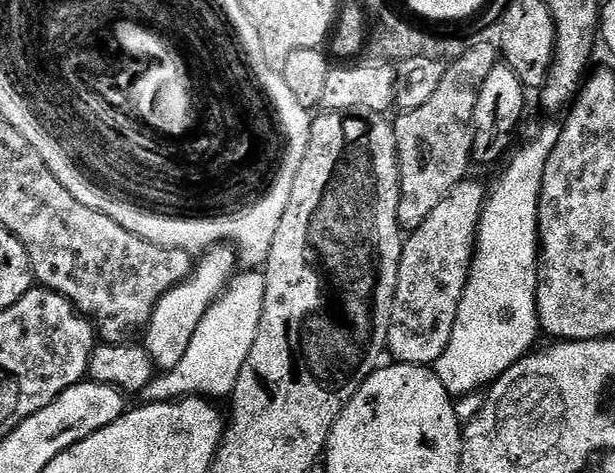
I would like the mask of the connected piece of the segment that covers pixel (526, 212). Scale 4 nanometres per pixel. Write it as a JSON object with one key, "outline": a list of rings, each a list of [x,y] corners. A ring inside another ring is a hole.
{"outline":[[[549,122],[526,146],[514,149],[504,163],[505,171],[498,176],[487,190],[485,211],[481,214],[481,223],[477,229],[477,244],[473,268],[469,271],[469,283],[461,297],[459,312],[455,316],[455,328],[451,332],[451,344],[447,352],[435,363],[435,369],[443,388],[454,399],[465,395],[476,395],[497,381],[503,372],[524,358],[534,349],[539,335],[537,321],[537,217],[539,216],[539,196],[543,184],[543,168],[551,154],[551,148],[559,140],[561,126]]]}

